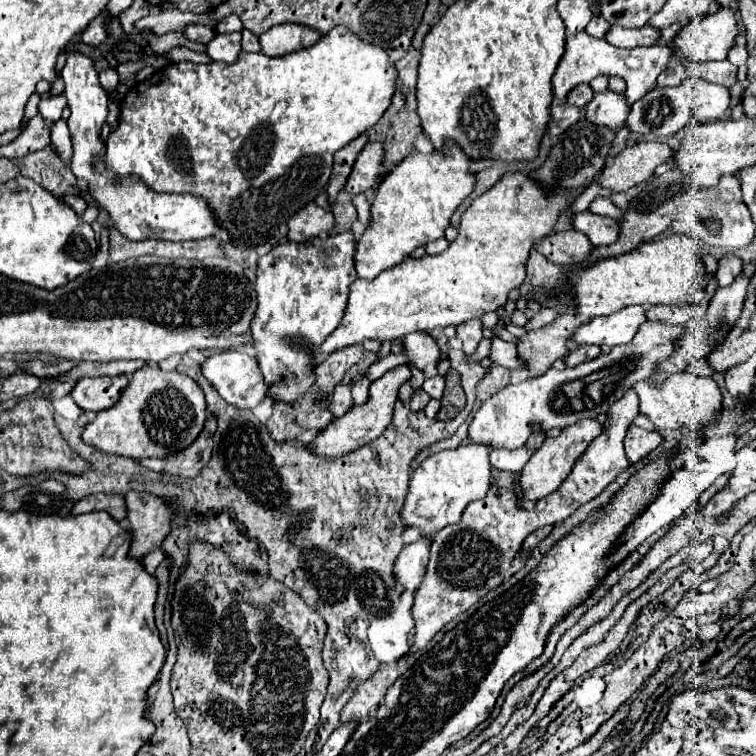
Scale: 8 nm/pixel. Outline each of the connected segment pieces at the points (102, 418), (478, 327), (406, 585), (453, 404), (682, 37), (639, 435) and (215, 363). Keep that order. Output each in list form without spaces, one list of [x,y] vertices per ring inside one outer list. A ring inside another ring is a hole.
[[[144,365],[130,377],[130,383],[120,401],[114,407],[96,413],[96,419],[86,425],[82,439],[104,453],[122,457],[168,457],[192,445],[204,423],[204,391],[192,377]]]
[[[470,319],[470,321],[464,321],[456,327],[456,335],[458,339],[462,341],[462,351],[464,353],[474,353],[476,347],[478,347],[478,341],[482,339],[482,321],[480,319]]]
[[[418,539],[412,545],[406,545],[392,569],[392,575],[396,583],[402,585],[404,591],[416,591],[424,579],[426,563],[428,563],[428,547],[430,543],[424,543],[424,539]]]
[[[450,369],[446,373],[446,389],[444,389],[444,395],[440,399],[440,411],[438,411],[438,419],[440,421],[448,421],[448,419],[454,419],[466,405],[466,395],[462,391],[462,385],[460,385],[460,373]]]
[[[718,9],[712,15],[690,21],[672,41],[674,55],[692,63],[722,61],[738,35],[738,23],[732,9]]]
[[[630,425],[624,439],[624,449],[630,463],[638,463],[648,453],[652,453],[660,443],[662,443],[662,435],[658,431],[646,431],[642,427]]]
[[[236,349],[214,353],[200,365],[200,369],[202,369],[202,375],[220,393],[220,397],[238,409],[252,409],[266,397],[266,387],[264,387],[264,377],[260,373],[260,367],[256,359],[248,353],[240,353]]]

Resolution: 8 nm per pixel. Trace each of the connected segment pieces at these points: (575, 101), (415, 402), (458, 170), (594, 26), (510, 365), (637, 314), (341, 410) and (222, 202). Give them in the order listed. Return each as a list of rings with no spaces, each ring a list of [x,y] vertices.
[[[582,83],[582,85],[576,85],[576,87],[568,93],[566,103],[576,105],[576,107],[584,107],[584,105],[588,105],[588,101],[590,101],[592,97],[594,97],[592,87],[590,87],[588,83]]]
[[[416,389],[410,397],[410,409],[412,411],[424,411],[426,403],[430,401],[430,395],[424,391],[424,389]]]
[[[446,141],[442,149],[434,149],[430,155],[422,153],[412,153],[404,161],[400,161],[380,183],[378,197],[372,203],[372,223],[364,231],[364,235],[358,239],[356,245],[356,271],[358,277],[364,279],[374,279],[380,275],[384,269],[394,267],[396,263],[404,261],[416,247],[426,245],[428,241],[444,237],[446,227],[450,225],[452,213],[458,209],[458,205],[474,191],[476,185],[476,175],[470,171],[470,165],[476,163],[476,159],[470,159],[462,147],[458,147],[454,141]]]
[[[594,17],[594,19],[588,23],[588,27],[586,27],[586,31],[588,31],[592,37],[604,37],[608,29],[610,29],[610,23],[604,21],[602,17]]]
[[[492,339],[492,349],[490,349],[490,359],[496,365],[502,365],[506,369],[524,369],[524,361],[518,355],[518,349],[514,343],[502,341],[502,339]]]
[[[640,305],[624,307],[612,315],[590,319],[576,335],[572,335],[572,341],[568,341],[570,349],[578,345],[624,345],[630,343],[640,325],[646,321],[646,311]]]
[[[350,381],[346,383],[340,383],[330,399],[330,411],[334,417],[338,415],[344,415],[350,407],[354,405],[354,399],[352,399],[352,393],[350,393]]]
[[[334,27],[326,37],[322,37],[316,45],[290,53],[286,57],[268,57],[264,53],[240,53],[238,61],[234,65],[226,63],[170,63],[156,73],[152,73],[146,81],[136,83],[120,101],[120,119],[118,127],[108,135],[106,139],[106,159],[108,167],[112,171],[120,173],[136,173],[148,183],[154,191],[162,193],[190,193],[196,197],[206,199],[208,207],[212,209],[216,221],[220,223],[220,229],[224,229],[232,237],[232,245],[238,249],[252,249],[258,245],[280,245],[288,243],[288,219],[304,209],[308,203],[312,203],[322,189],[326,187],[330,175],[332,175],[332,157],[334,153],[356,139],[356,135],[368,131],[382,113],[388,109],[388,103],[392,99],[392,91],[396,89],[396,67],[388,61],[388,53],[380,47],[372,47],[370,43],[364,43],[356,39],[346,27]]]

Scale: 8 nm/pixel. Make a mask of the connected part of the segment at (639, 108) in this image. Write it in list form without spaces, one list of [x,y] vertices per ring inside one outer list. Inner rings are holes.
[[[690,77],[682,81],[678,87],[656,87],[654,91],[648,91],[642,99],[638,99],[632,105],[626,125],[630,131],[640,135],[668,137],[680,131],[692,119],[698,123],[710,123],[720,119],[728,109],[728,105],[730,105],[730,93],[726,87],[704,81],[700,77]]]

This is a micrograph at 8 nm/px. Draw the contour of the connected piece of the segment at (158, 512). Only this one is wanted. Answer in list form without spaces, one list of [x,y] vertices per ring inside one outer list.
[[[136,491],[124,495],[124,503],[132,533],[132,545],[128,555],[134,559],[142,559],[146,553],[162,545],[164,537],[170,531],[172,513],[160,497],[140,495]]]

